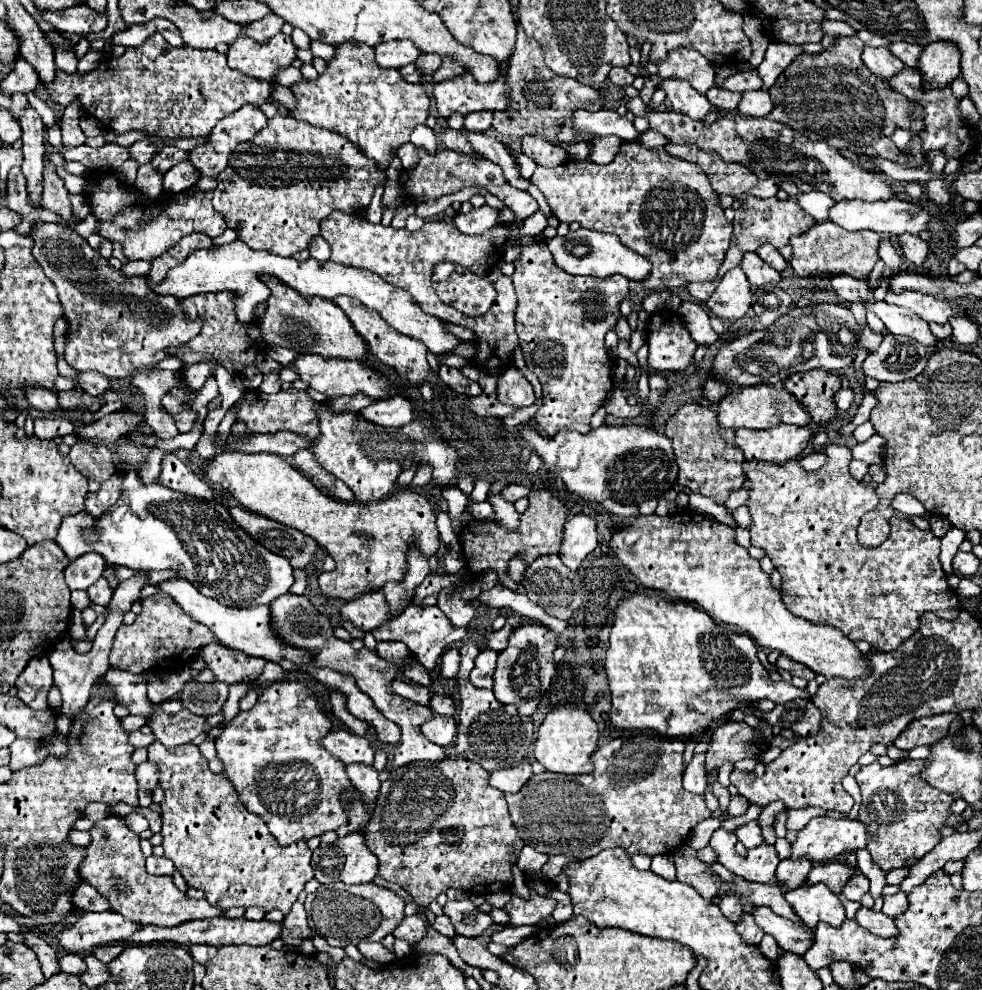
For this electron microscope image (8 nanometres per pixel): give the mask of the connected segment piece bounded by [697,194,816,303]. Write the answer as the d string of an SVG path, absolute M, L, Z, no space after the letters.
M742 194L742 196L736 196L736 198L734 198L732 208L734 208L736 216L734 216L734 222L732 222L734 234L732 234L732 240L730 240L730 248L728 248L728 252L726 252L726 256L724 256L724 262L722 262L722 266L720 266L720 270L718 270L716 280L712 283L697 283L698 302L705 303L718 286L720 278L722 278L730 268L734 268L734 266L740 264L740 254L754 252L754 250L758 250L762 244L772 244L774 248L782 248L782 246L786 246L786 244L790 242L790 238L804 234L806 230L810 230L810 228L816 224L816 220L814 220L810 214L806 214L806 212L800 208L800 204L796 204L794 198L788 198L788 200L766 198L766 200L762 200L762 198L754 198L754 196Z

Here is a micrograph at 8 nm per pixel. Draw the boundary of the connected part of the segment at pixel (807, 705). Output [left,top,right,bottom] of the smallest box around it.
[764,698,822,736]

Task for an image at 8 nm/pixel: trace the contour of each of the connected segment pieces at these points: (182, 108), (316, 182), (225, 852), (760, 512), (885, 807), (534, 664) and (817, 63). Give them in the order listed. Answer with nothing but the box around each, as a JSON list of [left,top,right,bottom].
[[46,34,272,138],[212,116,388,256],[148,740,314,912],[746,444,960,652],[856,760,956,872],[492,622,558,716],[768,36,926,168]]

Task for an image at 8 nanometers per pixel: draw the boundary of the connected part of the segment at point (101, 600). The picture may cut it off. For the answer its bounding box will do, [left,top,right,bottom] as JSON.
[88,576,112,606]

